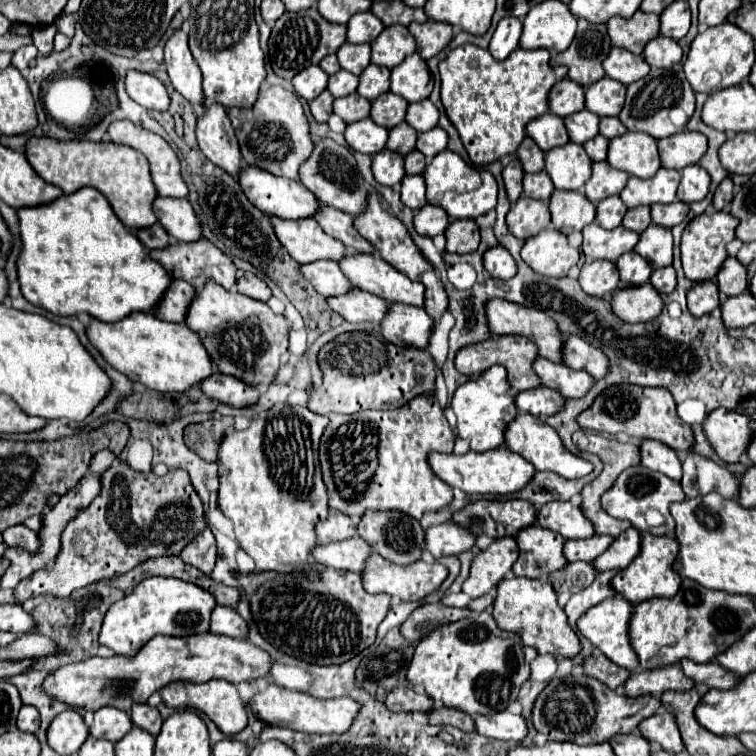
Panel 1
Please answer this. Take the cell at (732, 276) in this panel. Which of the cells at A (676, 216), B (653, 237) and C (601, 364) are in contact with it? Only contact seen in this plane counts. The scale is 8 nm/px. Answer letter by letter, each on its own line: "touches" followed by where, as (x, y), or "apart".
A: apart
B: apart
C: apart

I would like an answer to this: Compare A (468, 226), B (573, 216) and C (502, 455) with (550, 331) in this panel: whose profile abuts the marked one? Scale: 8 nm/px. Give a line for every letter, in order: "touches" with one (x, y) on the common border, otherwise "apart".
A: apart
B: apart
C: apart

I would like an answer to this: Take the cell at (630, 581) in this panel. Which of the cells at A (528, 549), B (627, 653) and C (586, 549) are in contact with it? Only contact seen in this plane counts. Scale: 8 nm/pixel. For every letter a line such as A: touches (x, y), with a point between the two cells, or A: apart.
A: apart
B: touches (625, 598)
C: apart

